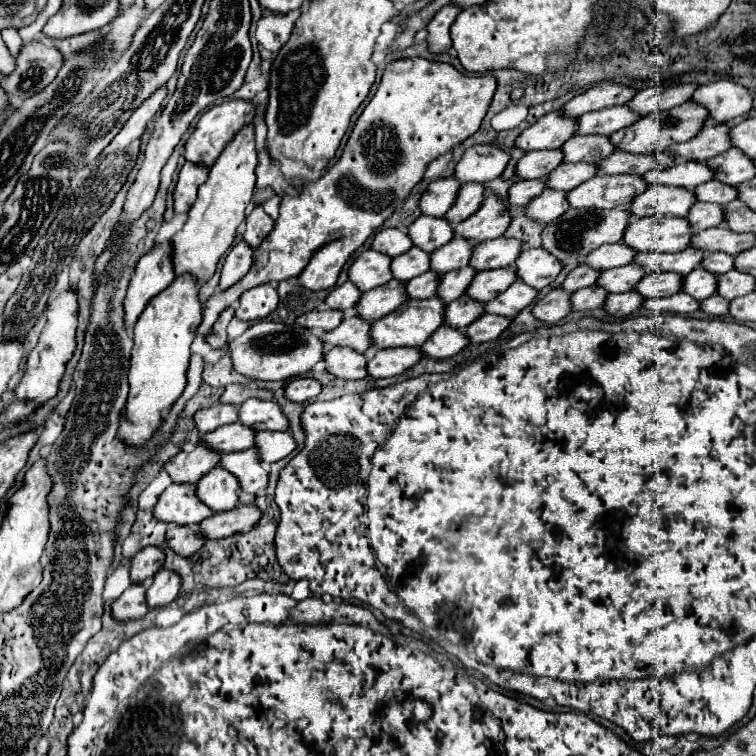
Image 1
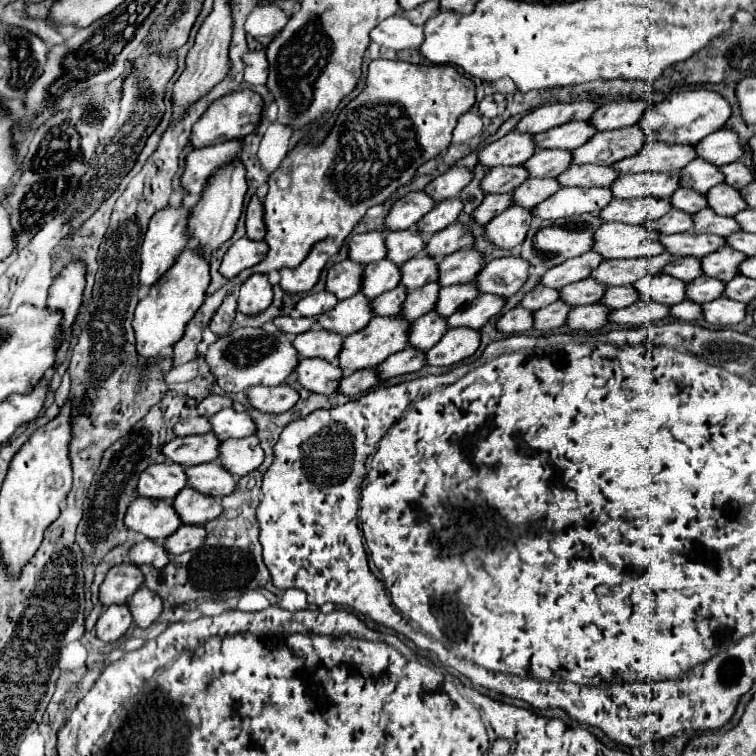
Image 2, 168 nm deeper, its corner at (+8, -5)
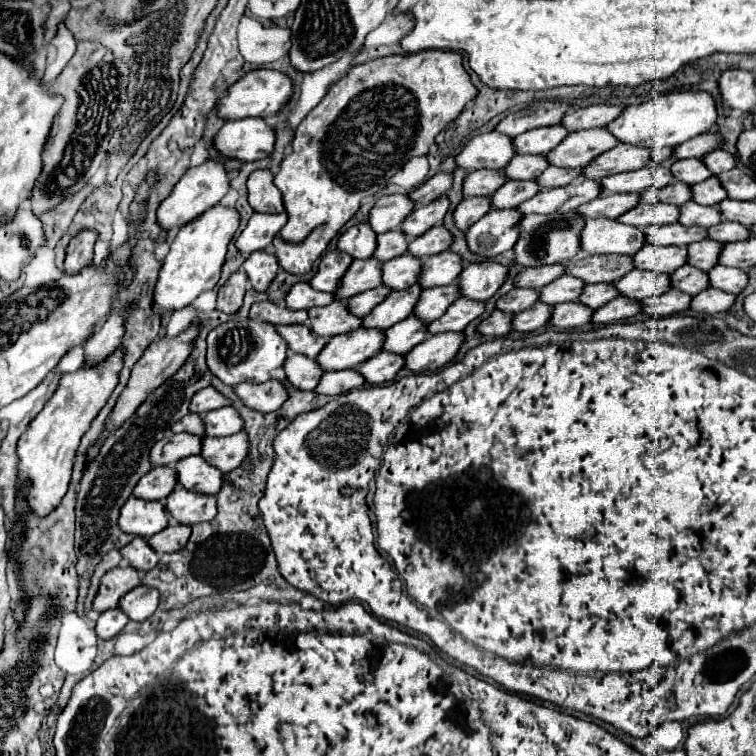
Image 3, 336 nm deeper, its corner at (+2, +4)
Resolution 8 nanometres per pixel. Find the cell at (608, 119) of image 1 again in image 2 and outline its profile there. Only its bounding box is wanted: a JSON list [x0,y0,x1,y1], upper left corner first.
[534,121,596,151]

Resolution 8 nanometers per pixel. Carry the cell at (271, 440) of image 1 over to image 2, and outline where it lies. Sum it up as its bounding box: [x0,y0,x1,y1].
[218,435,264,477]

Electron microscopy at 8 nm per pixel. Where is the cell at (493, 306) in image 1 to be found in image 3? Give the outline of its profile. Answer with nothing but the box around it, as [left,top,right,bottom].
[428,298,486,334]

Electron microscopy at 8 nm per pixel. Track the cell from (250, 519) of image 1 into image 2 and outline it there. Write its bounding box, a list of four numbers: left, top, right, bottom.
[164,525,206,555]

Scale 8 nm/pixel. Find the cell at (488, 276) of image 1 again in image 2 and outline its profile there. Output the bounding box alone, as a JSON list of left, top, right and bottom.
[434,283,478,317]

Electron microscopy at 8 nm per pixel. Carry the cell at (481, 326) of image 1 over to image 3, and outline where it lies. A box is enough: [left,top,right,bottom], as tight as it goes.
[406,332,464,372]

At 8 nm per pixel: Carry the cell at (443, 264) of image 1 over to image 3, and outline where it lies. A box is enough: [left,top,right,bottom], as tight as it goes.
[382,254,422,290]

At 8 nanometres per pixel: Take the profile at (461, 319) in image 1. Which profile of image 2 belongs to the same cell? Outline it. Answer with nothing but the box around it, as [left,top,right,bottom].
[408,311,446,351]

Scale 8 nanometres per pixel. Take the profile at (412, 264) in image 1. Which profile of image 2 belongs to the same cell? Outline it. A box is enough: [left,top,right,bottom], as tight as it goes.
[360,259,400,299]

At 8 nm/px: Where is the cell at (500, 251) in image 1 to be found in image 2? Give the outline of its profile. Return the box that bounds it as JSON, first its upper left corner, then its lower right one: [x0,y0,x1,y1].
[438,249,482,285]

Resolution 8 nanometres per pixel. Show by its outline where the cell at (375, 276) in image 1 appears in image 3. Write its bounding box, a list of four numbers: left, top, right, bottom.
[310,252,352,292]

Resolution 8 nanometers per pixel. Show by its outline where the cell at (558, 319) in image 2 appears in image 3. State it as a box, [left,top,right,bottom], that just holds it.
[514,302,552,332]

